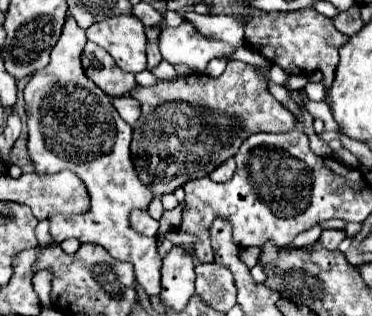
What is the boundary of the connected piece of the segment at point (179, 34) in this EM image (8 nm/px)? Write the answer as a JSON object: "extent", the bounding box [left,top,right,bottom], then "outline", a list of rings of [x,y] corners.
{"extent":[159,20,235,72],"outline":[[[189,20],[177,28],[165,26],[159,36],[159,48],[163,60],[169,64],[187,64],[195,72],[205,72],[209,60],[229,58],[235,52],[235,46],[199,34]]]}

